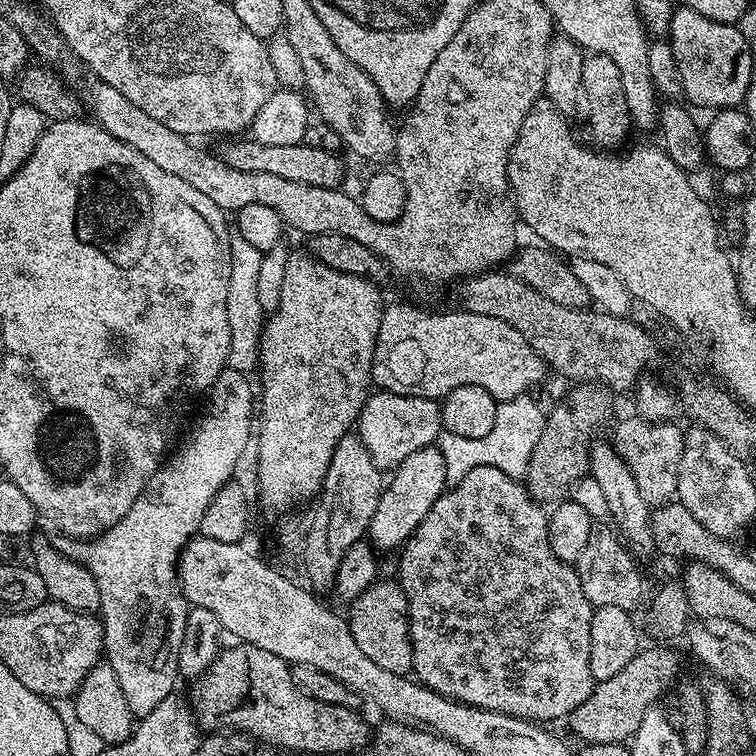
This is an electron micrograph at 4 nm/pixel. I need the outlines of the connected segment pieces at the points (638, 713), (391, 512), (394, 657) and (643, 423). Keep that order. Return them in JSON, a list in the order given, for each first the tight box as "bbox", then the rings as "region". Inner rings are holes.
[{"bbox":[571,648,680,744],"region":[[[648,648],[636,653],[614,678],[599,681],[590,698],[571,714],[572,732],[584,744],[624,744],[637,730],[646,710],[657,703],[664,687],[676,676],[680,660],[668,648]]]},{"bbox":[367,447,448,553],"region":[[[439,447],[414,450],[414,454],[410,454],[410,458],[403,460],[391,473],[384,485],[384,493],[378,498],[378,510],[374,510],[367,535],[372,547],[384,553],[407,544],[416,527],[426,518],[426,514],[430,514],[436,499],[448,487],[446,458],[442,458]]]},{"bbox":[346,579,412,676],"region":[[[377,579],[352,601],[346,619],[354,634],[354,642],[370,662],[378,662],[382,670],[390,670],[396,676],[408,676],[412,667],[412,637],[408,623],[408,598],[399,583]]]},{"bbox":[614,414,685,506],"region":[[[640,414],[628,416],[616,428],[614,447],[622,457],[634,478],[638,482],[638,490],[649,505],[659,506],[669,503],[676,496],[678,486],[678,466],[682,462],[685,433],[680,432],[676,422],[657,422],[647,420]]]}]

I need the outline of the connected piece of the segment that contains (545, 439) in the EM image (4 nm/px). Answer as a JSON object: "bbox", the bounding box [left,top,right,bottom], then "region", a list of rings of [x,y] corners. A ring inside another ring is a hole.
{"bbox":[526,382,613,502],"region":[[[580,382],[576,388],[553,412],[544,418],[542,438],[530,454],[530,466],[526,477],[526,487],[535,500],[541,502],[560,502],[576,487],[578,481],[585,479],[590,472],[592,431],[608,420],[612,412],[613,393],[599,382]]]}

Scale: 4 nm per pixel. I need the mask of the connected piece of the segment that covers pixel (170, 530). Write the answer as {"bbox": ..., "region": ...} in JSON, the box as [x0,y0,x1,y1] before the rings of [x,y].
{"bbox":[78,368,254,718],"region":[[[225,368],[222,374],[218,374],[218,378],[213,382],[212,387],[206,393],[208,401],[204,404],[204,413],[196,420],[196,425],[188,432],[188,437],[175,445],[174,451],[161,463],[156,469],[156,473],[146,482],[146,486],[142,490],[142,494],[138,494],[138,498],[134,502],[134,506],[130,506],[130,510],[126,510],[126,514],[114,525],[108,528],[99,536],[89,539],[88,544],[78,553],[78,559],[85,568],[90,570],[90,574],[94,574],[94,582],[98,582],[98,594],[100,595],[99,617],[104,626],[104,656],[106,662],[114,670],[114,674],[118,674],[118,686],[122,686],[122,694],[126,694],[126,706],[130,706],[133,717],[139,718],[150,714],[150,710],[154,710],[154,706],[158,706],[158,702],[162,702],[162,698],[173,695],[177,691],[176,680],[180,676],[180,667],[178,666],[178,650],[184,641],[184,631],[186,630],[186,618],[188,617],[189,602],[184,597],[184,591],[180,588],[180,578],[178,575],[178,565],[180,563],[180,553],[190,541],[199,533],[200,523],[202,522],[202,514],[206,514],[206,506],[210,506],[214,494],[218,494],[218,490],[222,490],[222,486],[226,486],[233,479],[232,476],[236,472],[236,467],[240,464],[240,459],[244,456],[244,451],[249,451],[250,441],[254,436],[254,384],[252,392],[252,384],[247,375],[233,368]]]}

